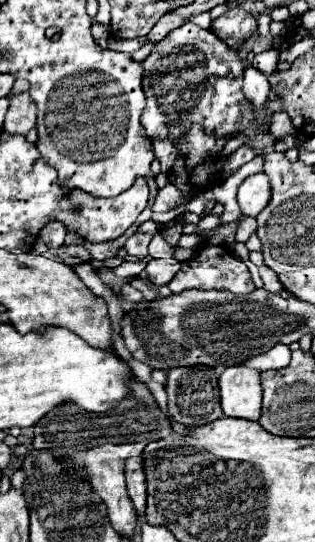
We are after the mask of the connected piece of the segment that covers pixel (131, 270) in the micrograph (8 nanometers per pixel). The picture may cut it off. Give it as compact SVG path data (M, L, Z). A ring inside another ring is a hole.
M141 259L141 261L123 261L117 269L113 269L115 271L115 275L119 275L119 277L129 277L129 279L133 279L133 277L139 277L141 273L143 273L143 269L145 269L145 265L149 263L149 259Z

